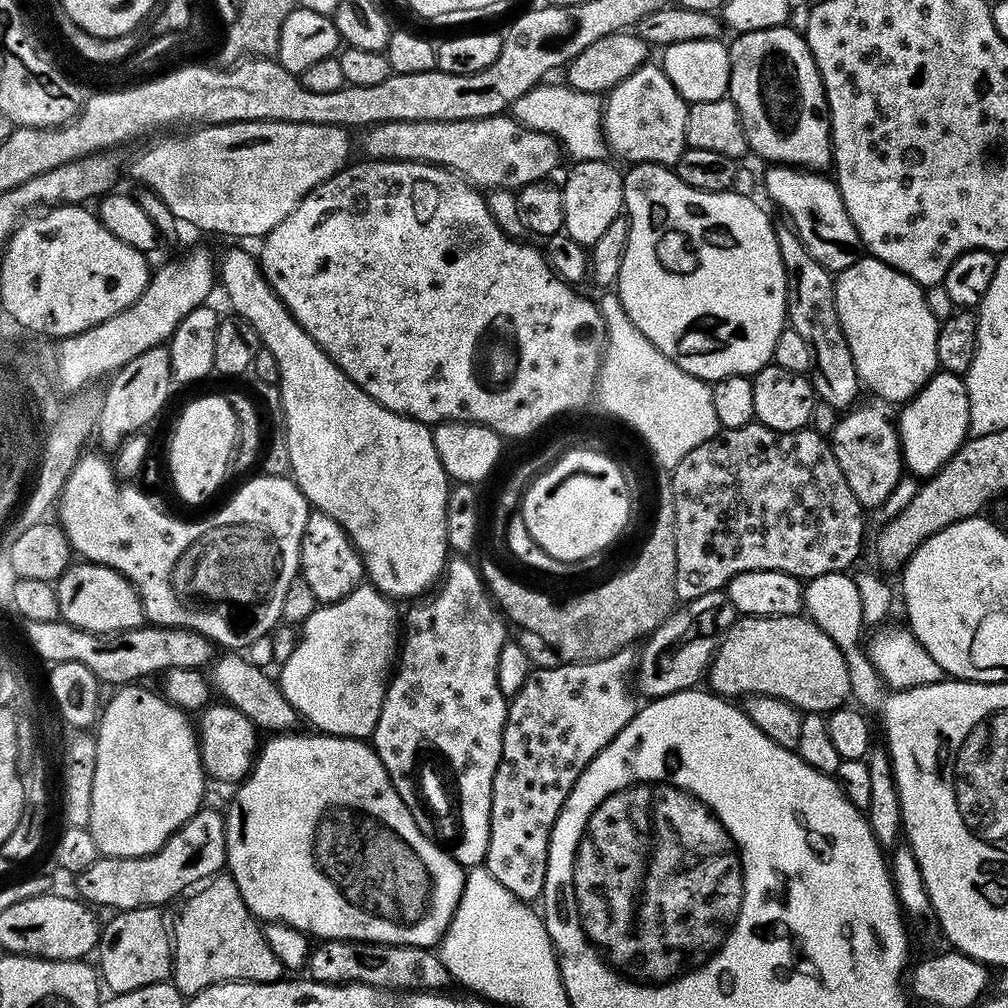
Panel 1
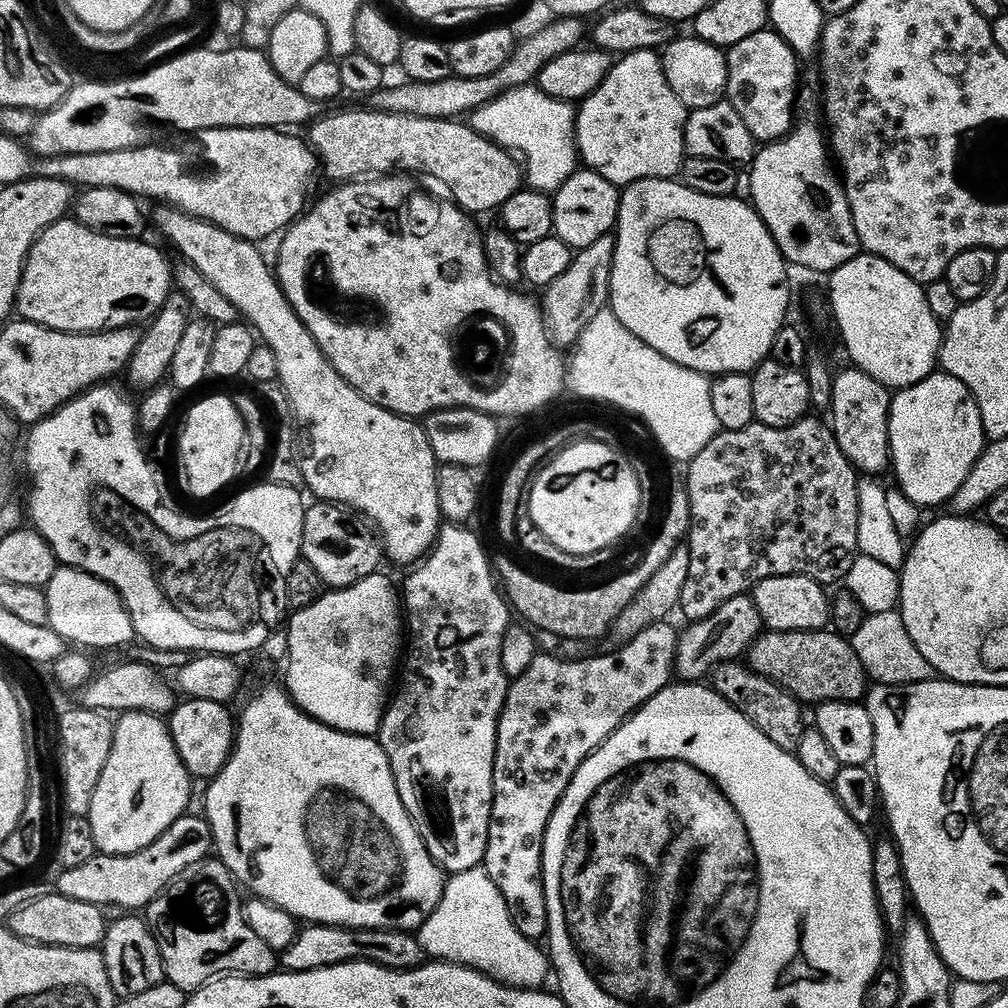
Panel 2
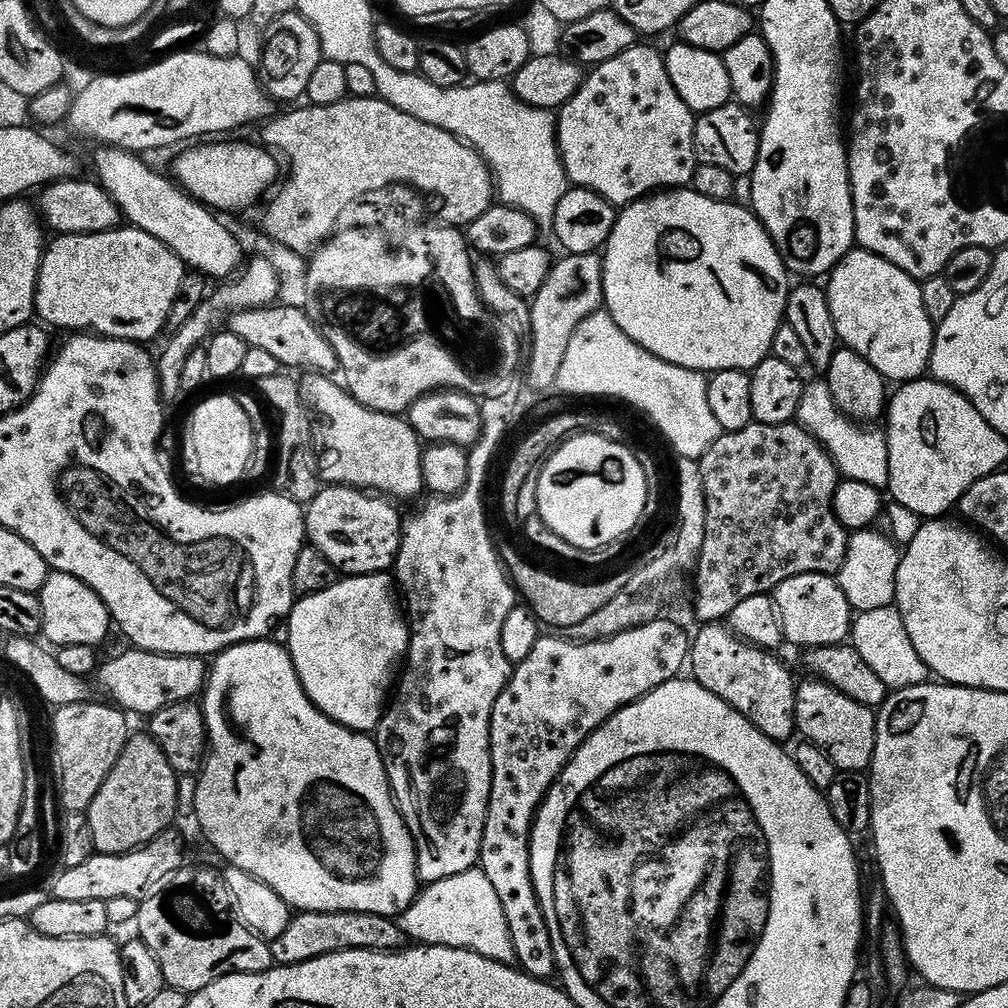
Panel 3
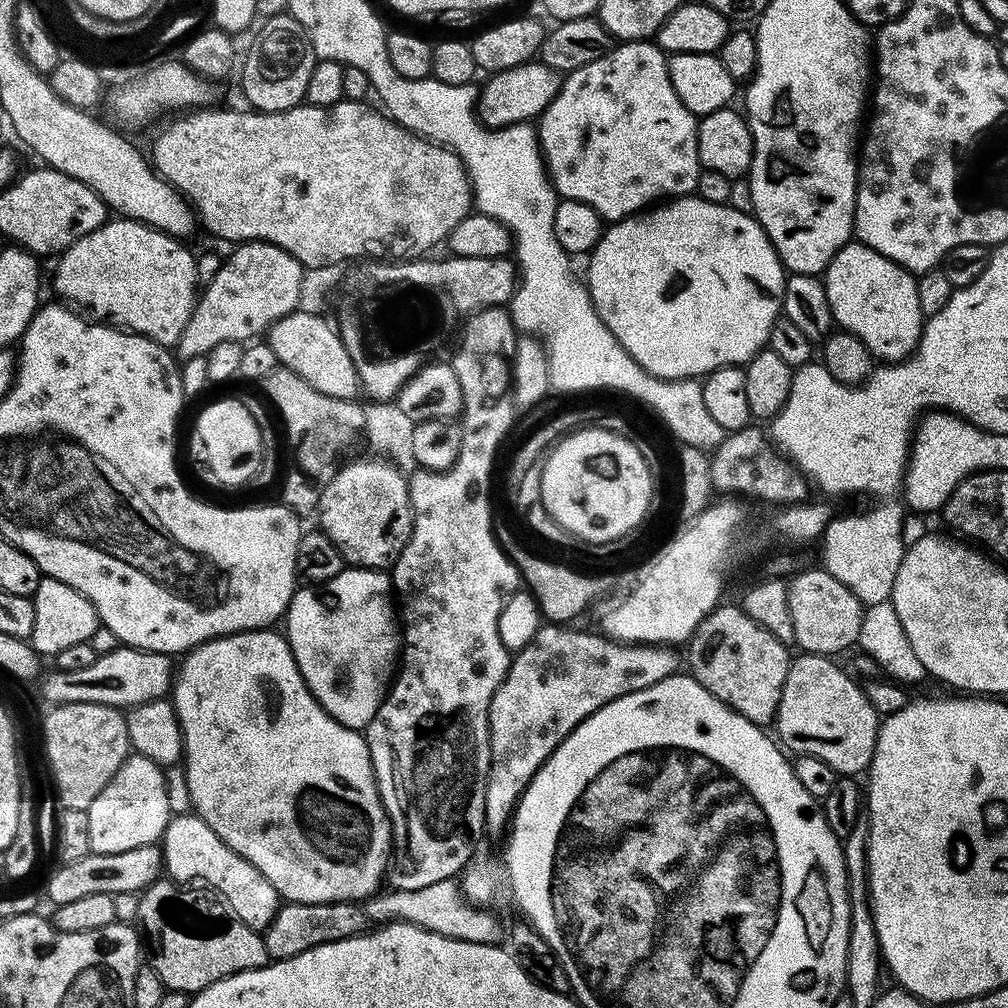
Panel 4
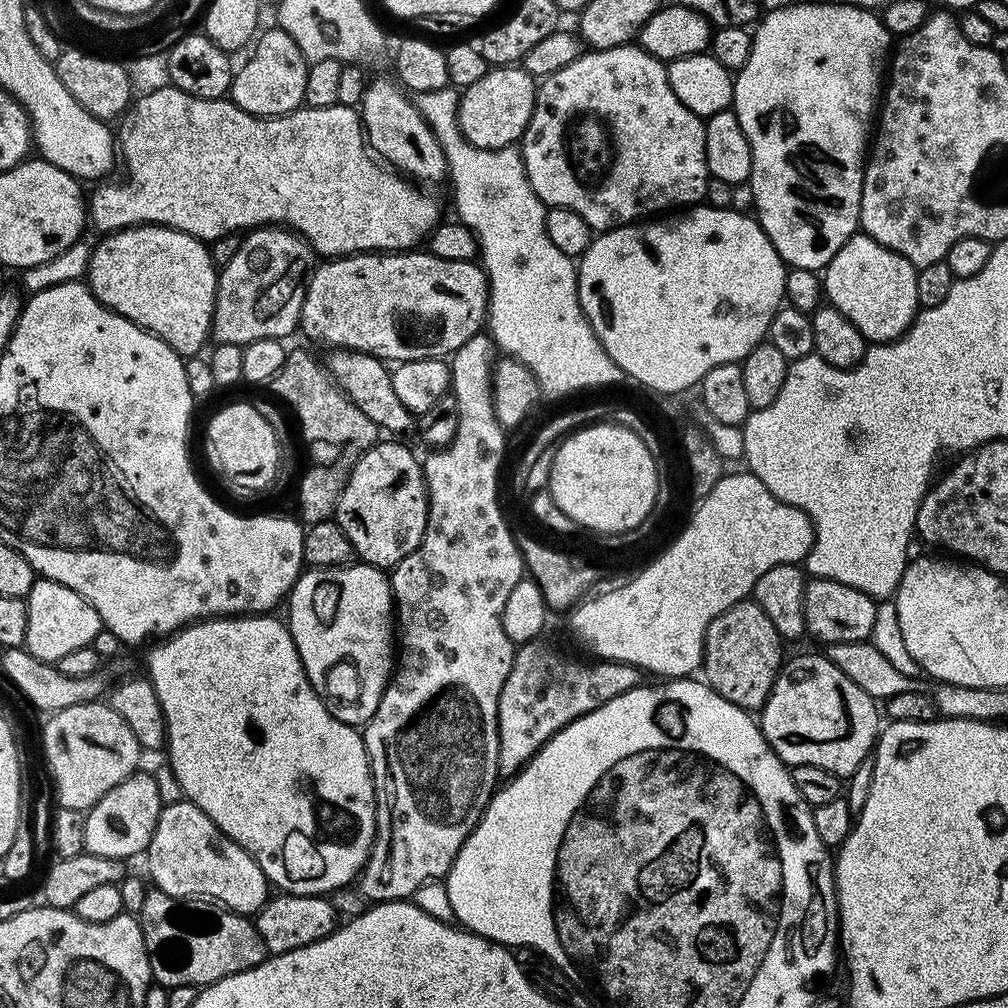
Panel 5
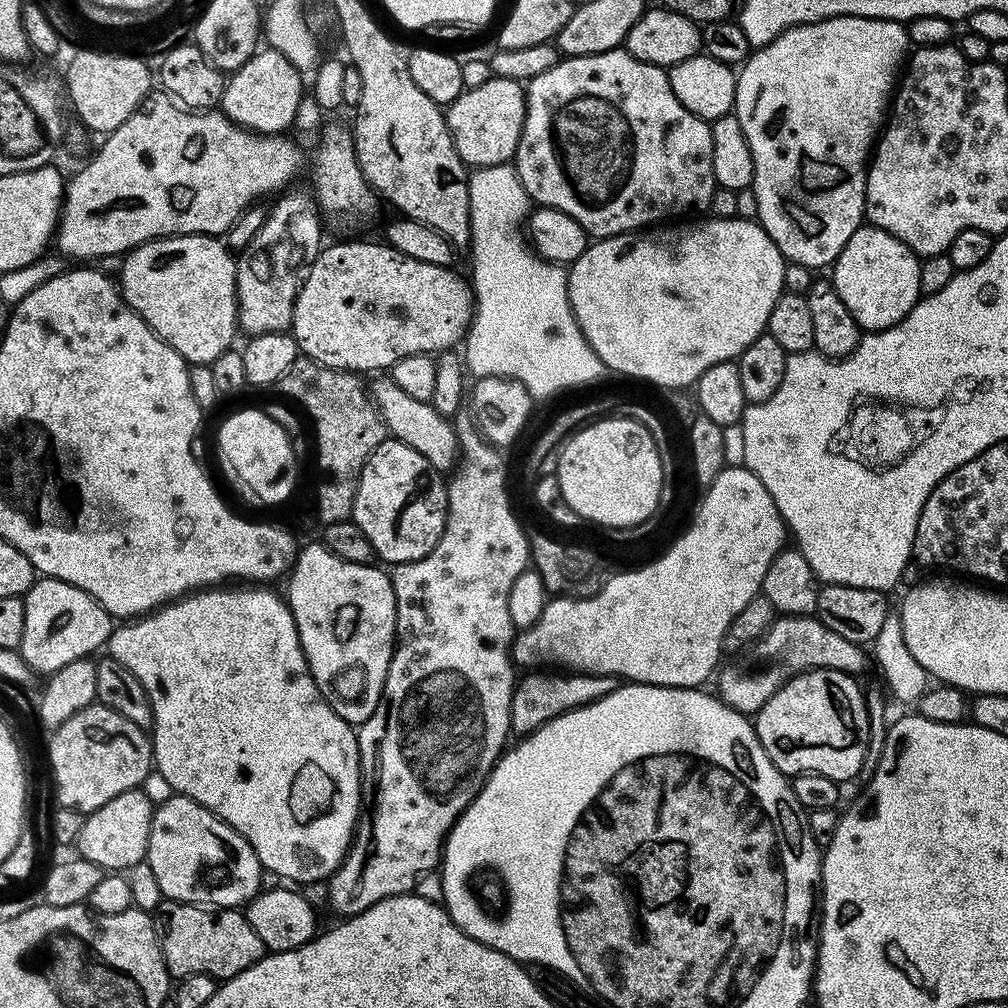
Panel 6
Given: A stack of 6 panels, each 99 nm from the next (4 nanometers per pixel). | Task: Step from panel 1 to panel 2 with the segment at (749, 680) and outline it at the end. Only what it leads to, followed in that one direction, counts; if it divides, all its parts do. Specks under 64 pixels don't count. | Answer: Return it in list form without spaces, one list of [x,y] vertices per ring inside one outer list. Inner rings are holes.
[[[761,631],[748,648],[746,663],[758,674],[782,685],[790,695],[808,706],[825,704],[827,700],[863,701],[866,677],[862,662],[858,662],[858,654],[854,654],[852,649],[851,639],[845,638],[839,631],[828,631]]]

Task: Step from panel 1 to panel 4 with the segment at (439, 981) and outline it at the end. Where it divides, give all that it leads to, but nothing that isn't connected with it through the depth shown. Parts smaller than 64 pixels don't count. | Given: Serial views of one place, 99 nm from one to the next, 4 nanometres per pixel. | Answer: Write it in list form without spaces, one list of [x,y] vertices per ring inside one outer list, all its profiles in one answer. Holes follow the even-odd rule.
[[[289,900],[281,903],[274,914],[270,926],[264,929],[264,945],[269,961],[294,958],[314,946],[322,946],[326,942],[342,942],[369,931],[370,921],[359,903],[351,900],[330,902],[329,904],[311,904]]]

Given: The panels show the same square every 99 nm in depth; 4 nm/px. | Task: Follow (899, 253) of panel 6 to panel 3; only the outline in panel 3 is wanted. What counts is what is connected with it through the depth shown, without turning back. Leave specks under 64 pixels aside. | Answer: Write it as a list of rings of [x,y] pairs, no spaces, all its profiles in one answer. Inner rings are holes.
[[[856,246],[827,273],[827,280],[829,310],[843,347],[862,354],[888,382],[916,380],[928,372],[934,321],[922,306],[922,290],[913,276]]]

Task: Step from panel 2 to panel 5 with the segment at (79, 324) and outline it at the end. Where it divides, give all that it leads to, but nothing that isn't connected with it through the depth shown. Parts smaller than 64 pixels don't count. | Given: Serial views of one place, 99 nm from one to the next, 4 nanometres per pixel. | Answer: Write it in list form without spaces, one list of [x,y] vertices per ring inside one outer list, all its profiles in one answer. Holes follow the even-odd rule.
[[[158,224],[122,228],[119,232],[107,233],[101,240],[104,241],[92,248],[86,273],[86,283],[92,293],[107,308],[122,314],[122,318],[162,338],[181,358],[197,355],[200,347],[209,343],[216,305],[218,265],[212,260],[209,245],[176,228],[162,228]]]

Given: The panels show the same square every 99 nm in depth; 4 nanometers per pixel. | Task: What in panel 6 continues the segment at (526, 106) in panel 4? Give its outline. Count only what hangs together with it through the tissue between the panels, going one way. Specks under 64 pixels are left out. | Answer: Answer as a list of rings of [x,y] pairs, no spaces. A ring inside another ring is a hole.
[[[493,76],[492,79],[482,82],[482,86],[465,88],[463,94],[453,104],[447,105],[446,119],[452,141],[469,169],[475,170],[486,166],[506,164],[515,157],[524,125],[525,95],[526,88],[521,81]]]

